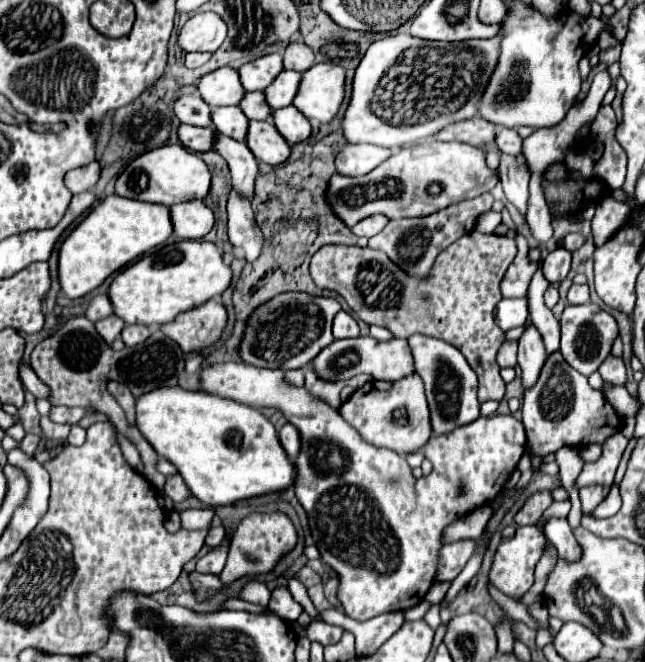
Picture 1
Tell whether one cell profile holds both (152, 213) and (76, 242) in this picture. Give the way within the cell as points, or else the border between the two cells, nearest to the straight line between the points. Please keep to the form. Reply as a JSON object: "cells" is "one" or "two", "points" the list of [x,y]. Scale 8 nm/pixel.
{"cells":"one","points":[[96,232]]}

